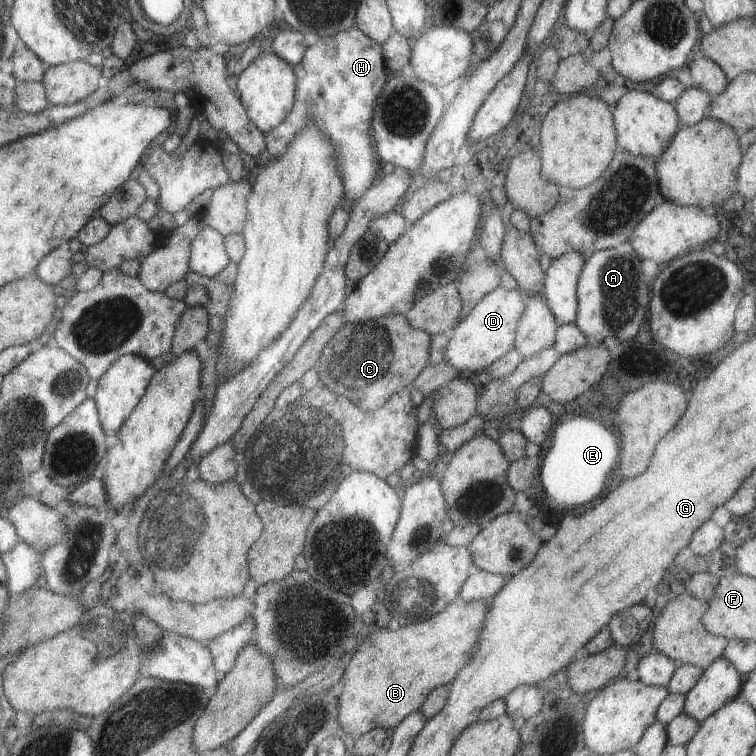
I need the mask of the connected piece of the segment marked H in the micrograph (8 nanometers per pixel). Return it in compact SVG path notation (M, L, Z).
M355 26L348 28L344 32L338 32L334 36L322 36L315 45L309 46L302 57L302 60L293 66L296 75L296 92L292 110L288 112L288 116L284 122L270 130L265 134L266 155L269 157L278 156L286 150L286 146L290 144L290 140L296 136L296 132L300 128L306 126L306 122L314 122L316 128L330 140L336 144L336 160L340 160L340 172L344 174L342 178L346 178L344 185L344 202L348 205L354 202L355 195L365 188L366 182L376 176L378 165L382 165L378 161L374 143L370 136L370 122L374 116L374 107L376 99L381 95L384 84L390 77L380 44L370 40L368 36L362 34Z

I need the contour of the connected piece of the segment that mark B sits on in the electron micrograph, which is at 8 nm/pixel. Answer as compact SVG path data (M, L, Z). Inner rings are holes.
M456 596L440 614L402 626L398 630L376 630L364 638L352 660L348 662L342 676L342 692L340 692L338 724L340 728L358 739L374 728L394 729L412 712L418 711L430 695L432 688L448 684L454 680L458 670L468 664L472 648L476 646L482 620L486 616L486 606L482 600L464 602Z

